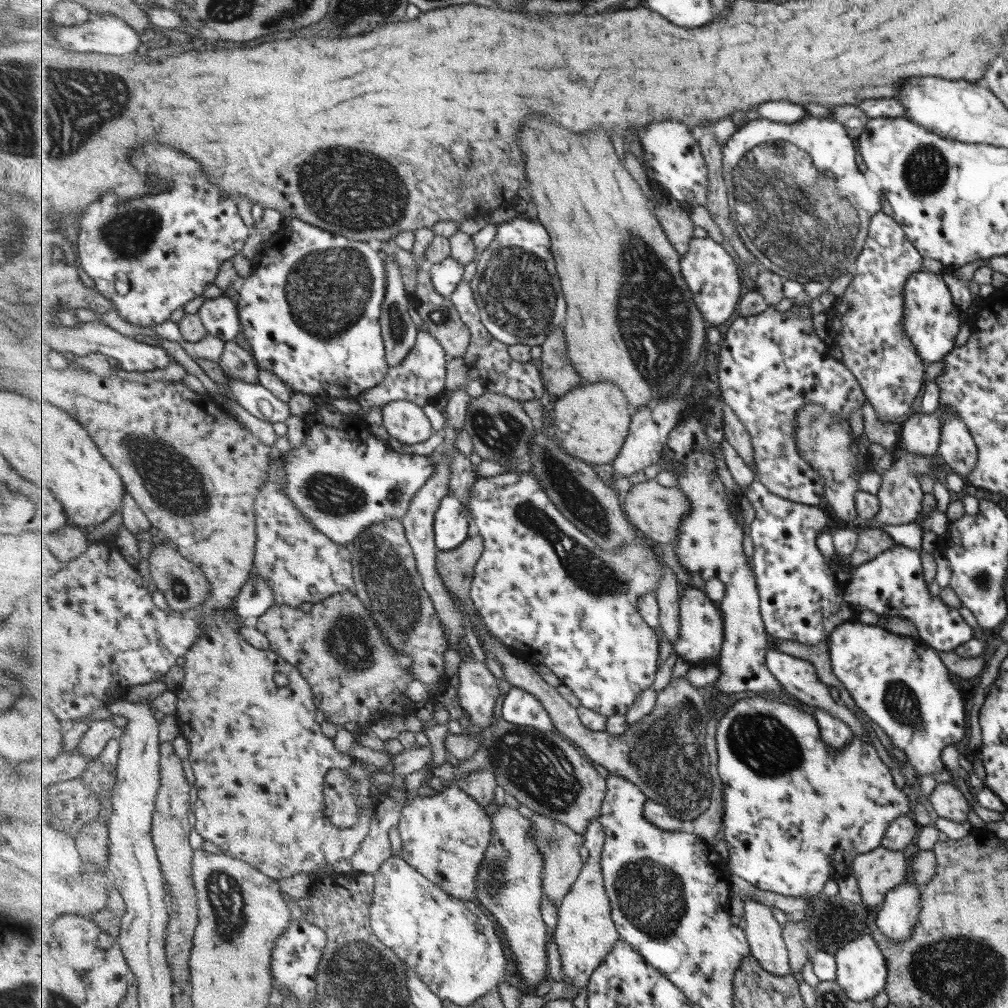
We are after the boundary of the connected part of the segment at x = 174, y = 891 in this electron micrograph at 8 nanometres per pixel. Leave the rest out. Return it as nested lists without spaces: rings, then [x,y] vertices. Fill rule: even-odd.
[[[171,741],[163,743],[160,752],[162,753],[160,761],[162,788],[159,790],[156,801],[153,834],[155,846],[158,849],[158,860],[162,865],[166,880],[166,890],[169,892],[170,921],[166,937],[166,952],[170,971],[178,991],[187,988],[187,984],[191,982],[190,954],[199,920],[197,889],[193,876],[195,849],[189,840],[189,834],[193,828],[189,822],[189,810],[191,810],[189,800],[192,799],[192,786],[189,785],[188,779],[185,777],[183,762],[175,754],[175,748],[173,748]]]

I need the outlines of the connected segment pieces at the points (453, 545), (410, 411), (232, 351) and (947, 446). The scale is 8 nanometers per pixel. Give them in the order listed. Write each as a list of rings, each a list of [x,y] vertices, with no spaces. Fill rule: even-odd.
[[[449,494],[443,498],[434,523],[439,551],[454,551],[470,538],[473,529],[468,512],[459,497]]]
[[[395,400],[383,408],[383,424],[388,434],[404,444],[419,444],[435,432],[423,407],[410,400]]]
[[[233,340],[226,342],[219,364],[227,377],[248,384],[260,384],[259,368],[253,354]]]
[[[945,406],[945,409],[947,414],[939,428],[939,444],[935,454],[953,472],[968,475],[977,462],[976,445],[959,416],[955,412],[949,412],[949,406]]]

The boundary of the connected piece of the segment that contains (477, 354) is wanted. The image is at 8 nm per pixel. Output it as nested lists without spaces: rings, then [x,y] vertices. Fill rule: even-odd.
[[[463,280],[459,284],[458,290],[449,299],[455,304],[462,320],[465,321],[472,334],[470,347],[463,356],[468,366],[469,379],[479,381],[487,391],[505,393],[505,395],[521,402],[541,398],[545,394],[546,388],[542,380],[542,373],[537,370],[537,366],[529,362],[515,361],[515,358],[509,354],[509,346],[492,336],[481,319],[479,306],[470,282]]]

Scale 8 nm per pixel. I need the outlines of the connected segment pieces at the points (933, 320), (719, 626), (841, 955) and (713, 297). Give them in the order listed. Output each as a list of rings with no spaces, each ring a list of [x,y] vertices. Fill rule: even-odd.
[[[915,272],[908,277],[903,296],[903,331],[915,345],[919,359],[924,364],[943,360],[943,355],[953,349],[953,340],[959,325],[966,320],[963,312],[953,304],[945,282],[937,273]]]
[[[689,586],[682,591],[679,610],[681,613],[681,628],[679,628],[681,636],[675,642],[676,654],[682,656],[692,666],[716,664],[717,658],[722,656],[723,643],[726,638],[725,614],[723,614],[722,608],[715,608],[715,603],[711,601],[705,591]]]
[[[871,935],[859,936],[835,952],[835,978],[845,996],[854,1002],[869,1001],[885,986],[885,960]]]
[[[694,238],[690,250],[682,256],[682,274],[693,291],[695,303],[704,319],[715,327],[723,324],[723,328],[731,328],[739,318],[739,301],[744,296],[742,264],[726,244],[717,244],[711,238]]]

